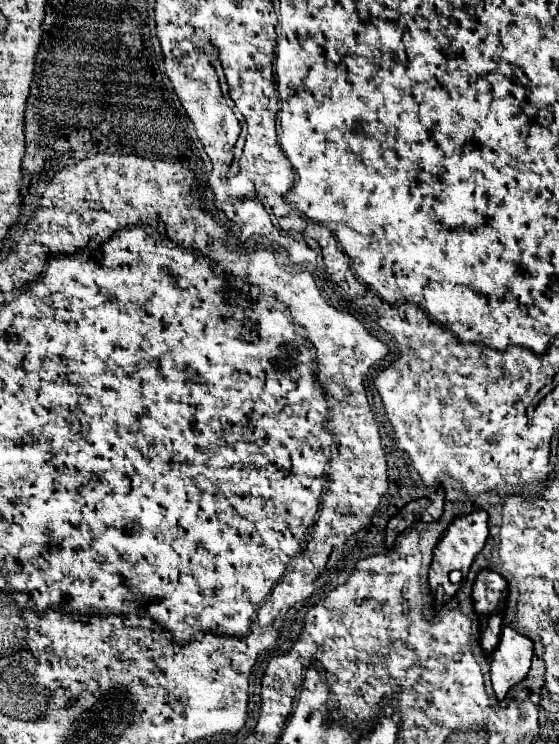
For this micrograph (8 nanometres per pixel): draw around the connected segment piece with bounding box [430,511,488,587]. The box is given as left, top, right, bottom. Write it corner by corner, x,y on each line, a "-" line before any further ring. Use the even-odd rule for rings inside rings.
474,511
470,515
458,517
446,529
444,537
440,539
440,543
434,549
434,559
432,559
432,565
430,565
430,585
434,585
434,587
450,585
448,583
448,573
454,571
454,569
462,571
462,575
468,575
474,557
482,551
482,547
486,543
486,537
488,537
488,523
486,521
488,521
488,515
484,511

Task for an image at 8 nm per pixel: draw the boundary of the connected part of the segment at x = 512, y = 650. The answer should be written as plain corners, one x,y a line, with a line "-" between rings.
504,627
500,643
490,655
492,687
498,701
502,701
516,683
526,679
530,659
532,659
532,641
516,633
512,627

